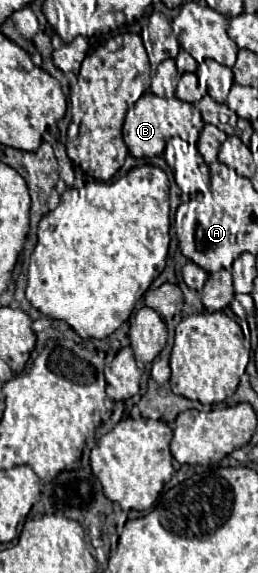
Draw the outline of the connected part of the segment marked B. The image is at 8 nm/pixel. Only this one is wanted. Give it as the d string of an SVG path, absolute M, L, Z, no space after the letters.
M145 93L127 113L125 123L123 123L123 141L129 149L129 153L137 159L145 159L145 157L155 157L161 155L165 149L165 143L169 139L169 121L185 121L185 131L191 129L191 105L169 105L169 99L159 99L153 93Z

